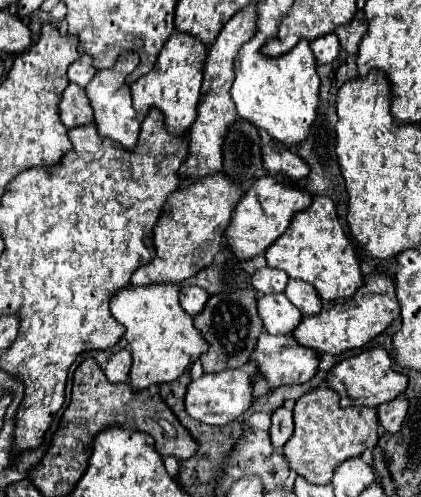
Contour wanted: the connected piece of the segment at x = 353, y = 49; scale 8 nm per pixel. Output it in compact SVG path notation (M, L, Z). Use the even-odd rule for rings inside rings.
M359 10L359 12L355 14L355 18L351 20L351 24L339 26L339 28L335 30L335 34L339 36L341 48L347 50L347 52L351 52L351 54L357 54L359 44L361 44L363 36L365 36L367 28L369 28L369 20L365 18L365 12Z

